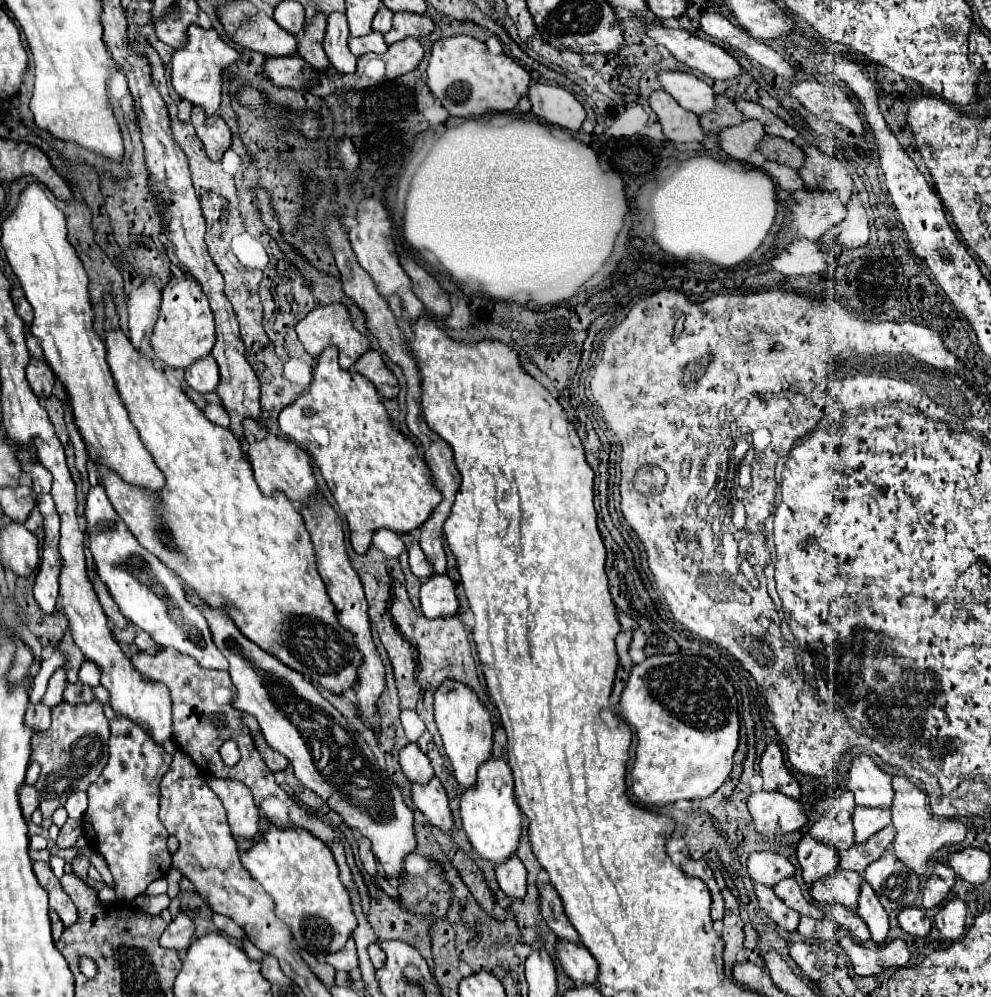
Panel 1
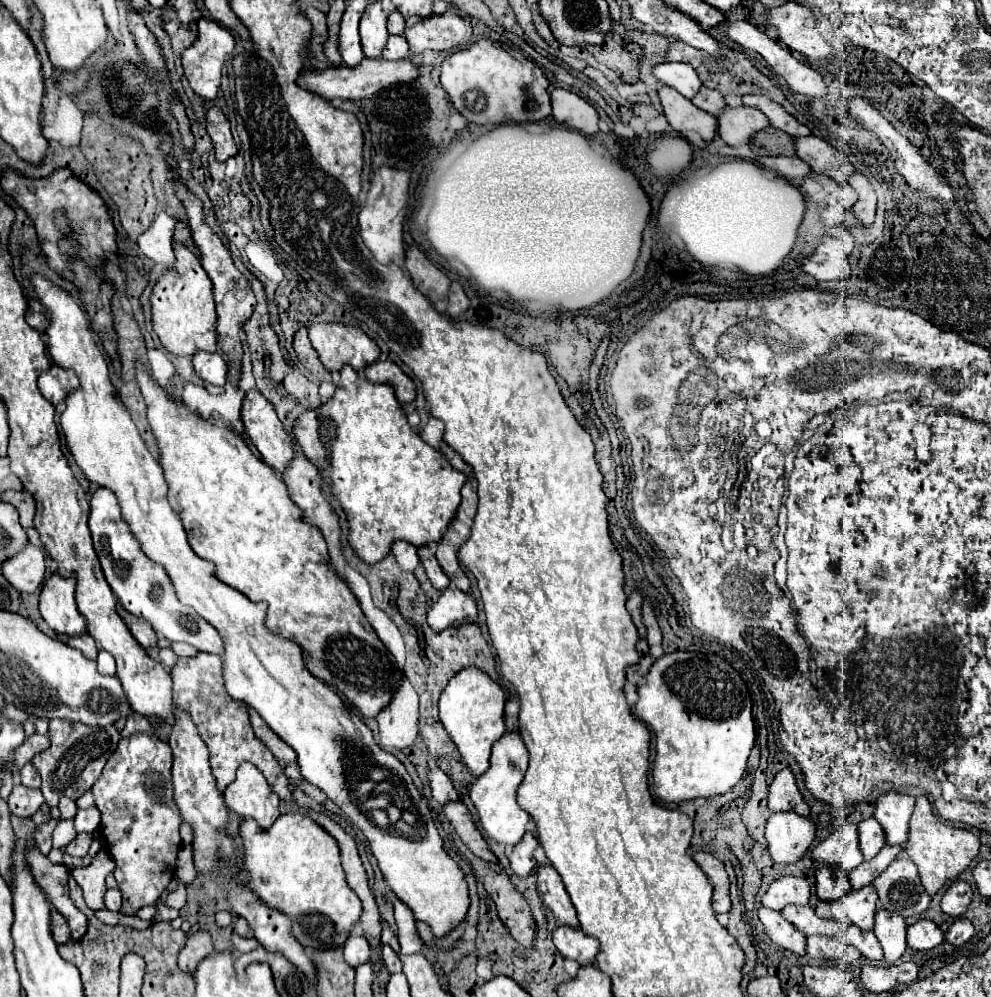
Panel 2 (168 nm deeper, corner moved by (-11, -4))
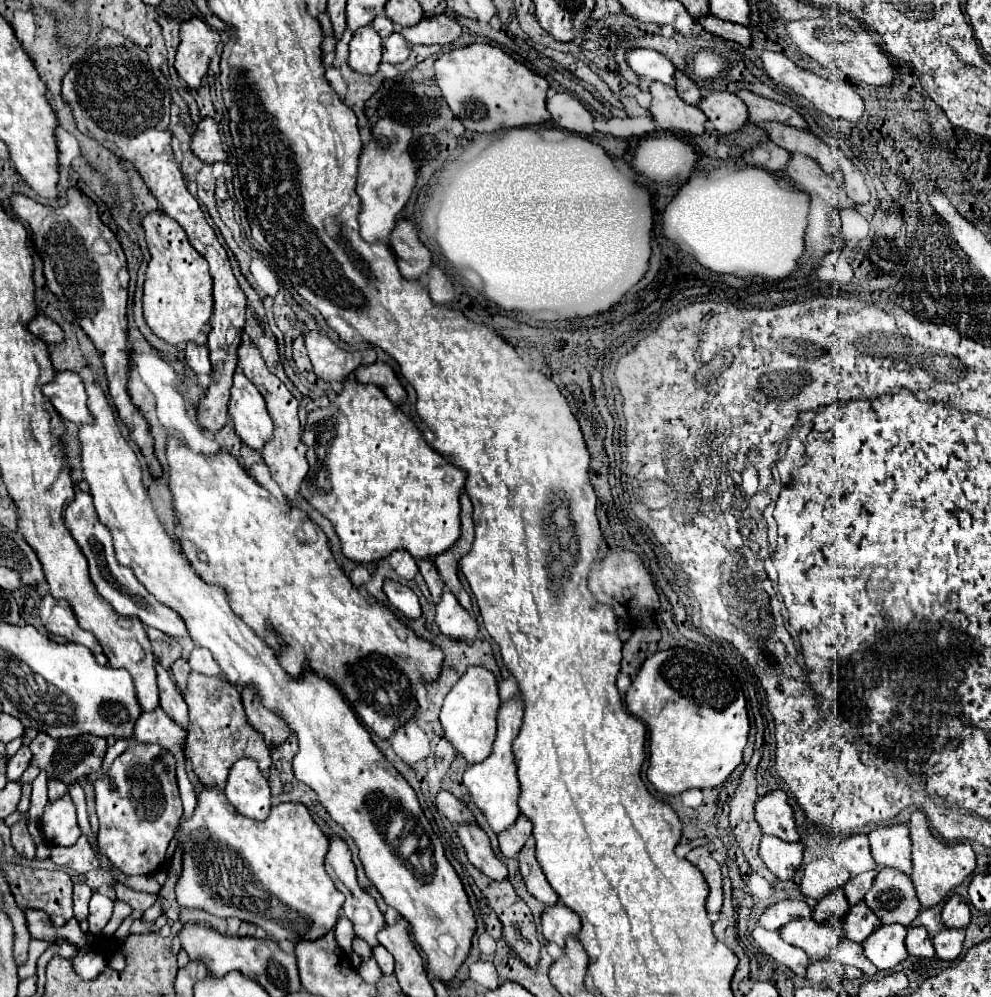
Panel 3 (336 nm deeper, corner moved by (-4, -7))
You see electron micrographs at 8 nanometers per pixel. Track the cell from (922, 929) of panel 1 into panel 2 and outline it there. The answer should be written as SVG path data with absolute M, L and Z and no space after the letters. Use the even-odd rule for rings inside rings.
M918 920L908 926L908 946L914 950L930 950L942 944L944 934L932 920Z

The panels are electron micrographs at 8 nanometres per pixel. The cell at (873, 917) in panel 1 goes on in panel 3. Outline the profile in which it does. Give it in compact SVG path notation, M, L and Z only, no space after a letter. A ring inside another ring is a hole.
M883 925L877 929L877 933L869 935L863 943L865 957L879 969L879 971L889 971L891 967L899 965L901 961L907 959L907 949L905 949L905 927L903 925Z

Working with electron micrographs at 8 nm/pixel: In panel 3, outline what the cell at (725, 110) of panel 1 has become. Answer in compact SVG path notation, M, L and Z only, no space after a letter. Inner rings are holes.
M677 71L677 73L675 73L675 81L677 81L675 91L679 93L679 97L681 97L685 103L697 105L697 103L701 101L701 91L697 89L697 85L695 85L687 75L683 75L681 71Z

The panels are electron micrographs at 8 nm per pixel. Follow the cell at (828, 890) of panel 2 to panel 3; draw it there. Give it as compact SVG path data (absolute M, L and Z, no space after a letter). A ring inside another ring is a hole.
M835 889L833 893L829 893L829 897L823 897L817 907L813 909L813 919L817 923L827 923L827 921L843 921L843 917L849 911L849 903L847 897L843 893L843 889Z

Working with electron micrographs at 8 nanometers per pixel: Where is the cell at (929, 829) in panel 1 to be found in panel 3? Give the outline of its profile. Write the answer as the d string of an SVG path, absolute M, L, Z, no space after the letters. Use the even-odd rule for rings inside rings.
M915 811L911 815L909 821L909 831L911 831L911 843L913 843L913 873L911 873L911 881L915 885L917 897L921 901L923 907L933 907L937 905L941 899L945 899L955 887L959 887L967 877L971 877L971 873L975 871L975 853L971 849L969 843L943 843L941 839L937 839L931 829L929 823L925 819L925 815L921 811Z

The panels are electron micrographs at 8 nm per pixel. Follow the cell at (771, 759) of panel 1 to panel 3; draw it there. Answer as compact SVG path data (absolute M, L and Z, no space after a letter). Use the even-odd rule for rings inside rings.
M781 789L757 801L755 817L765 835L775 835L787 843L799 841L799 835L795 831L795 821L793 821L793 809L789 807L787 795Z

